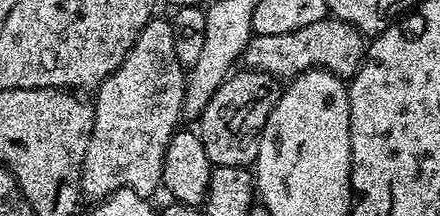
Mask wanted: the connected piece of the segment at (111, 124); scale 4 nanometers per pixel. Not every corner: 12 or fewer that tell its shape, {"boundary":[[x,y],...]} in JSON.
{"boundary":[[153,17],[94,94],[85,199],[161,189],[184,112]]}

